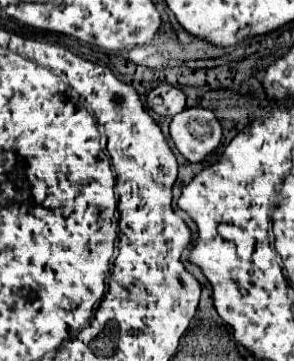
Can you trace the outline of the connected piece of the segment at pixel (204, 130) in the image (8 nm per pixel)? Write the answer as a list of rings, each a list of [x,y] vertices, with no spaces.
[[[186,108],[170,122],[170,138],[188,162],[200,162],[222,138],[222,128],[214,112],[206,108]]]

